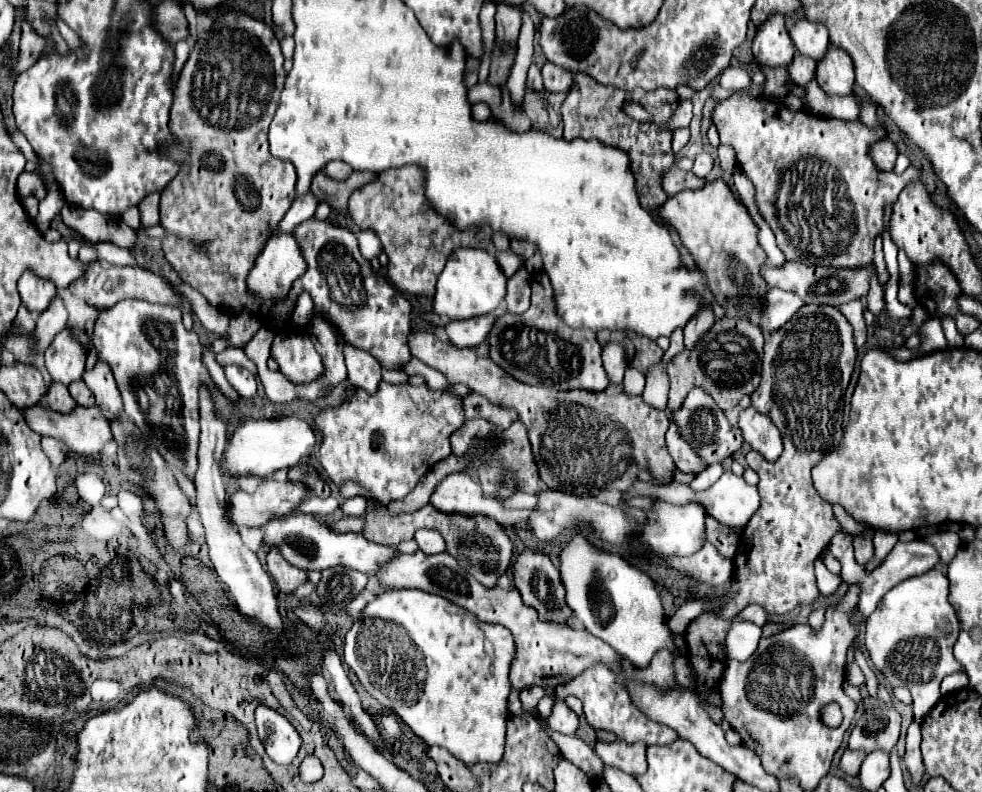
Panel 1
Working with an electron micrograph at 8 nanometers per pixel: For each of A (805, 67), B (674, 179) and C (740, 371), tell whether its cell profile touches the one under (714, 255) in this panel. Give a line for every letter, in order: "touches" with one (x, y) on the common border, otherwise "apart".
A: apart
B: touches (688, 189)
C: touches (745, 316)

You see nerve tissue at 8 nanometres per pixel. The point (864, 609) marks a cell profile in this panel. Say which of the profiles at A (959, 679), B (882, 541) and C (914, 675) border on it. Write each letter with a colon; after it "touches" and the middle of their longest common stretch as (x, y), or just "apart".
A: apart
B: touches (884, 558)
C: touches (896, 585)

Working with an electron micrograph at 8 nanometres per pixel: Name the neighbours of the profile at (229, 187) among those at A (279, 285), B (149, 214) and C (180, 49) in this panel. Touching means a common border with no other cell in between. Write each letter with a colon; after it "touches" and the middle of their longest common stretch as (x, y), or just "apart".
A: touches (246, 278)
B: touches (159, 208)
C: touches (184, 64)

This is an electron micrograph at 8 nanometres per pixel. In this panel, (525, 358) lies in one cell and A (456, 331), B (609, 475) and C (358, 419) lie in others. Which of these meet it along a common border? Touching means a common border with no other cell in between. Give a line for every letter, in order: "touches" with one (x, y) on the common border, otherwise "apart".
A: touches (492, 326)
B: touches (542, 384)
C: apart

